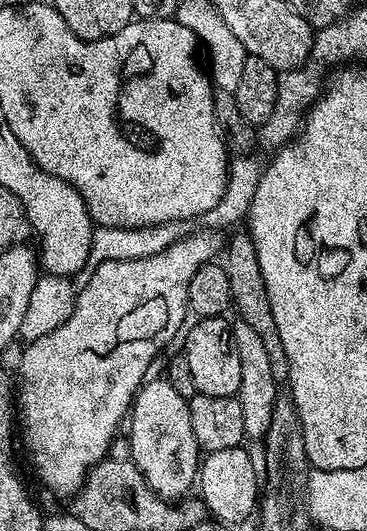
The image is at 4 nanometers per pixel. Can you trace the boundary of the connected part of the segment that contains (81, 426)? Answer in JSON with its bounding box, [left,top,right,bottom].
[18,233,222,499]

